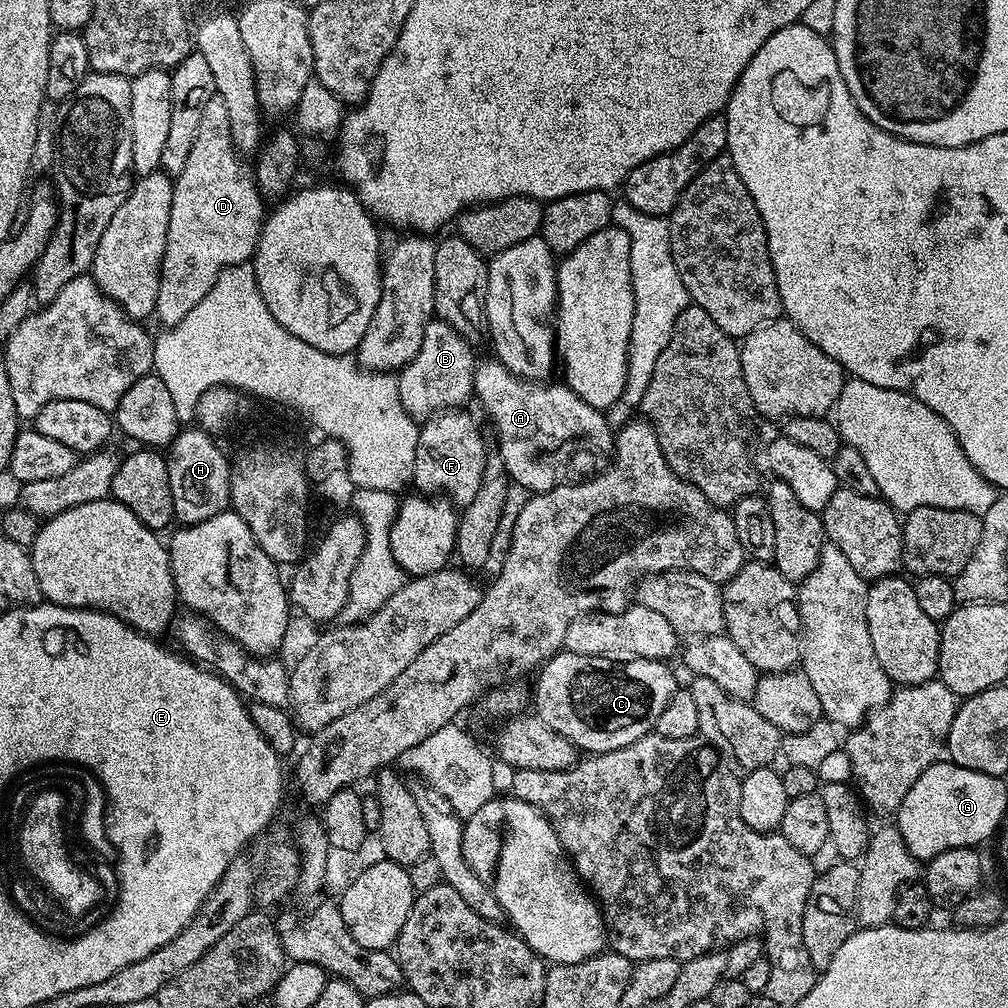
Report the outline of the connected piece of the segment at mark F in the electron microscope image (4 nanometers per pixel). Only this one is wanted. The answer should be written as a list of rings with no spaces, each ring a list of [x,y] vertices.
[[[468,410],[438,412],[423,421],[414,458],[414,484],[424,494],[439,494],[463,506],[471,502],[482,486],[482,470],[488,465],[489,449],[484,449],[484,436]]]

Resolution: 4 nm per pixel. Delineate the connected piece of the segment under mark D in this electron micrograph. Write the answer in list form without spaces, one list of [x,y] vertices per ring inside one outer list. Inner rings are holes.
[[[220,95],[206,102],[194,146],[186,157],[186,168],[172,185],[170,226],[160,267],[158,302],[154,313],[164,326],[182,322],[214,286],[218,274],[255,257],[256,243],[266,219],[265,201],[253,173],[240,168],[241,157],[231,141],[230,120]]]

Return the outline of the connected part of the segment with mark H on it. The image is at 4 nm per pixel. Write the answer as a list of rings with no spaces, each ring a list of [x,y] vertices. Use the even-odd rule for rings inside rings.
[[[188,426],[185,430],[177,431],[175,438],[172,439],[172,443],[168,445],[166,449],[166,459],[168,462],[168,473],[170,474],[170,494],[174,494],[174,517],[181,525],[187,526],[189,524],[197,524],[198,522],[206,522],[210,518],[214,518],[214,514],[225,511],[230,504],[230,474],[232,469],[230,467],[229,457],[224,457],[224,452],[215,444],[213,437],[209,433],[205,432],[203,428],[199,426]]]

